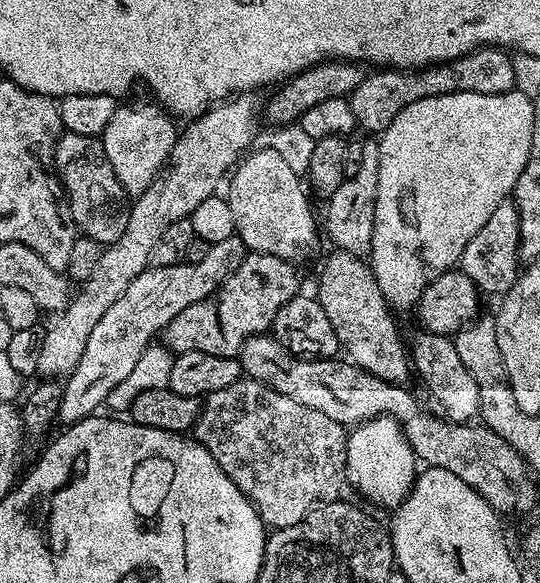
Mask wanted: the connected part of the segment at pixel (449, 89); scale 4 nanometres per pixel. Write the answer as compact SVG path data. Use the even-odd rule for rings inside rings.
M479 47L458 59L446 63L435 63L420 69L381 69L366 74L365 80L348 95L351 113L355 113L357 126L363 132L380 133L415 101L427 97L439 97L451 93L483 93L502 95L516 88L513 55L499 47ZM377 74L377 75L373 75Z

